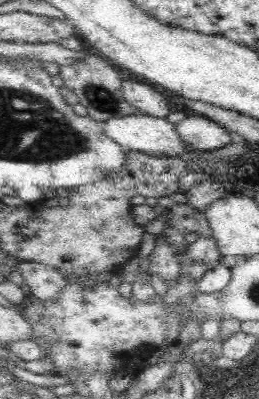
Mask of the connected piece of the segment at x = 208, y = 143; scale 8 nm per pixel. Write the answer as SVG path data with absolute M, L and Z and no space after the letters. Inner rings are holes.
M195 117L185 119L177 125L183 139L191 142L192 147L210 151L224 148L233 141L233 131L229 131L223 124L211 121L207 117Z

